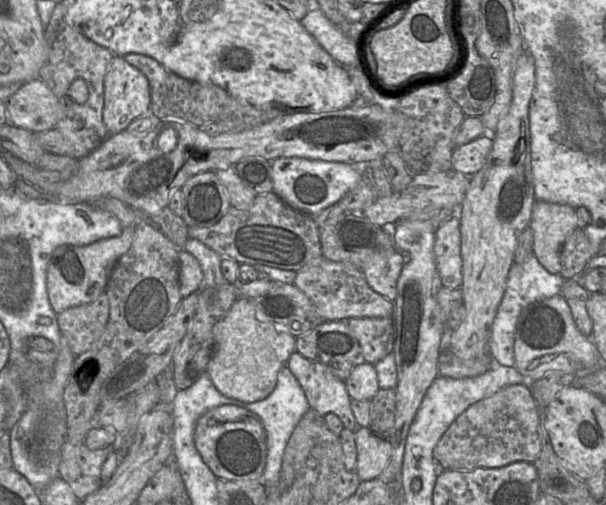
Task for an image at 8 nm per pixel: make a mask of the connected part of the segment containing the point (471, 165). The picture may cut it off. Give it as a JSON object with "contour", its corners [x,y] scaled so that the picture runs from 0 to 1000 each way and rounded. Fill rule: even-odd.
{"contour":[[[802,263],[774,283],[751,291],[746,303],[746,335],[769,349],[781,349],[799,329],[812,287],[812,265]]]}

